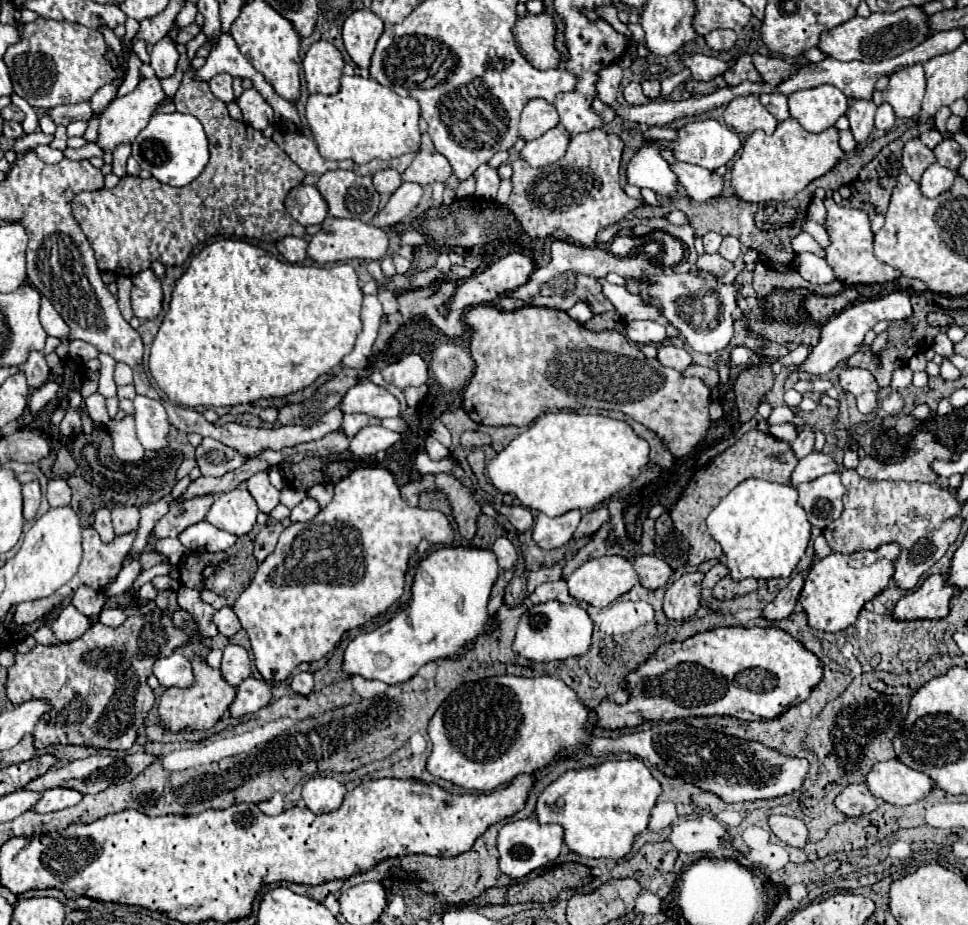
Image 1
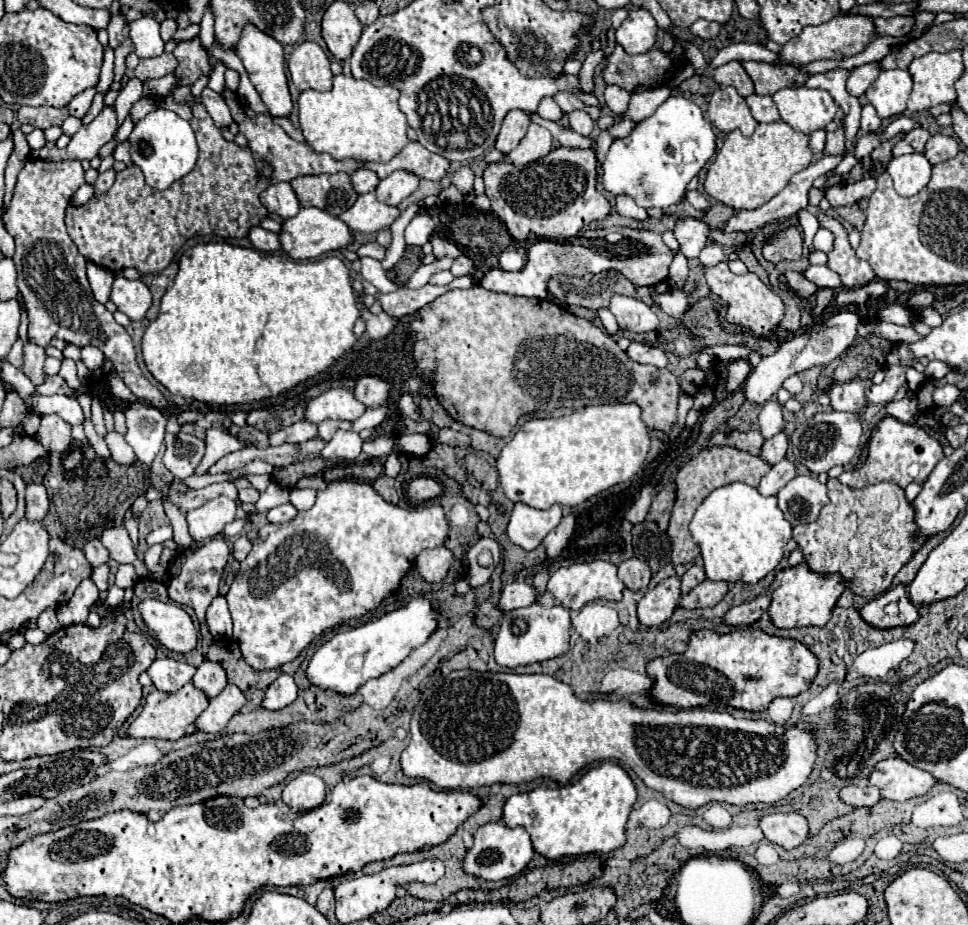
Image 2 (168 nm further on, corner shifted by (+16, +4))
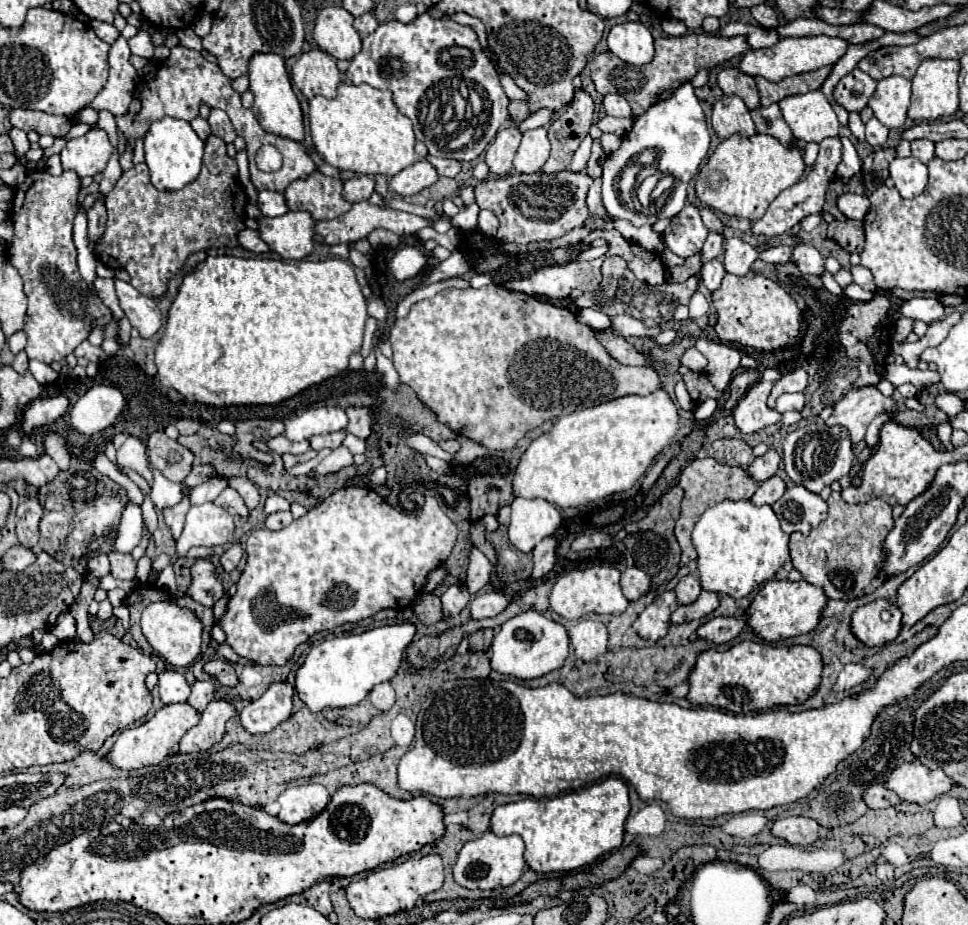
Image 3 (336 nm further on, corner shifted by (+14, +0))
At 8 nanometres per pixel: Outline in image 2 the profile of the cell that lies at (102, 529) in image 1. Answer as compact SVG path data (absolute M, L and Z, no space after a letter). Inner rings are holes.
M90 540L86 546L84 546L84 554L86 554L86 560L94 566L102 566L110 560L108 556L108 550L102 546L100 540Z

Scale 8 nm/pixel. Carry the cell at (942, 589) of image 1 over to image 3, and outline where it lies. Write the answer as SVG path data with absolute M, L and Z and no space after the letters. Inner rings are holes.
M878 598L866 606L860 606L852 614L852 632L866 646L884 646L900 634L902 628L902 612L896 604L890 604L886 598ZM888 608L892 610L892 622L882 622L880 612Z

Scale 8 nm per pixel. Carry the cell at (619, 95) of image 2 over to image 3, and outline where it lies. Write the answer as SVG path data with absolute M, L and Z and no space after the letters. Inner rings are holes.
M606 94L604 96L604 110L608 116L618 116L618 118L630 118L632 116L630 104L620 94Z

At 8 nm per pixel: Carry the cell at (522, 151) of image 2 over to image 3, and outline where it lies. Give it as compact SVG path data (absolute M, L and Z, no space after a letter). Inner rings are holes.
M546 128L528 130L528 132L524 132L520 148L516 152L514 170L524 172L524 174L540 172L542 166L546 164L548 156L550 156L550 142L548 142Z

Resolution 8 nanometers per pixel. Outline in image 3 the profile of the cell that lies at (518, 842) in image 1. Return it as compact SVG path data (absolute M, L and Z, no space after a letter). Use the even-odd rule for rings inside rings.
M486 832L480 838L464 844L454 864L454 880L464 888L480 888L480 890L512 886L526 868L524 850L526 850L526 844L516 834L496 836L494 832Z

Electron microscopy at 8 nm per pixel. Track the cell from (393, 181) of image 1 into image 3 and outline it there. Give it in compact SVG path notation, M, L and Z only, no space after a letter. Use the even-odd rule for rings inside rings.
M358 176L358 178L344 182L342 196L354 204L354 202L368 200L372 196L372 192L374 192L374 180L370 176Z

